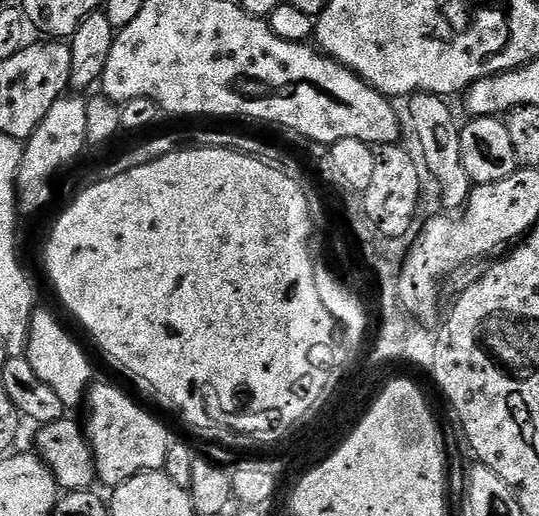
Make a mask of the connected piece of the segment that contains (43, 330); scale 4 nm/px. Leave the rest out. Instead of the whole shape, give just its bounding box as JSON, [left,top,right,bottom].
[25,307,92,407]

